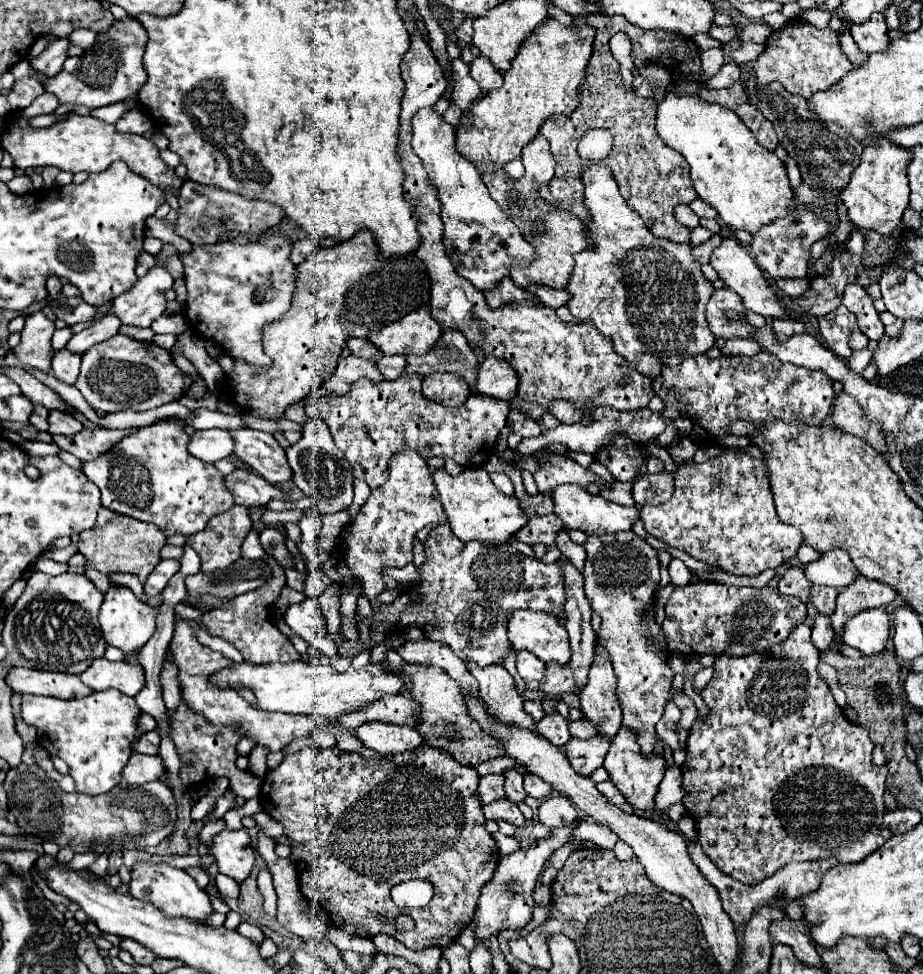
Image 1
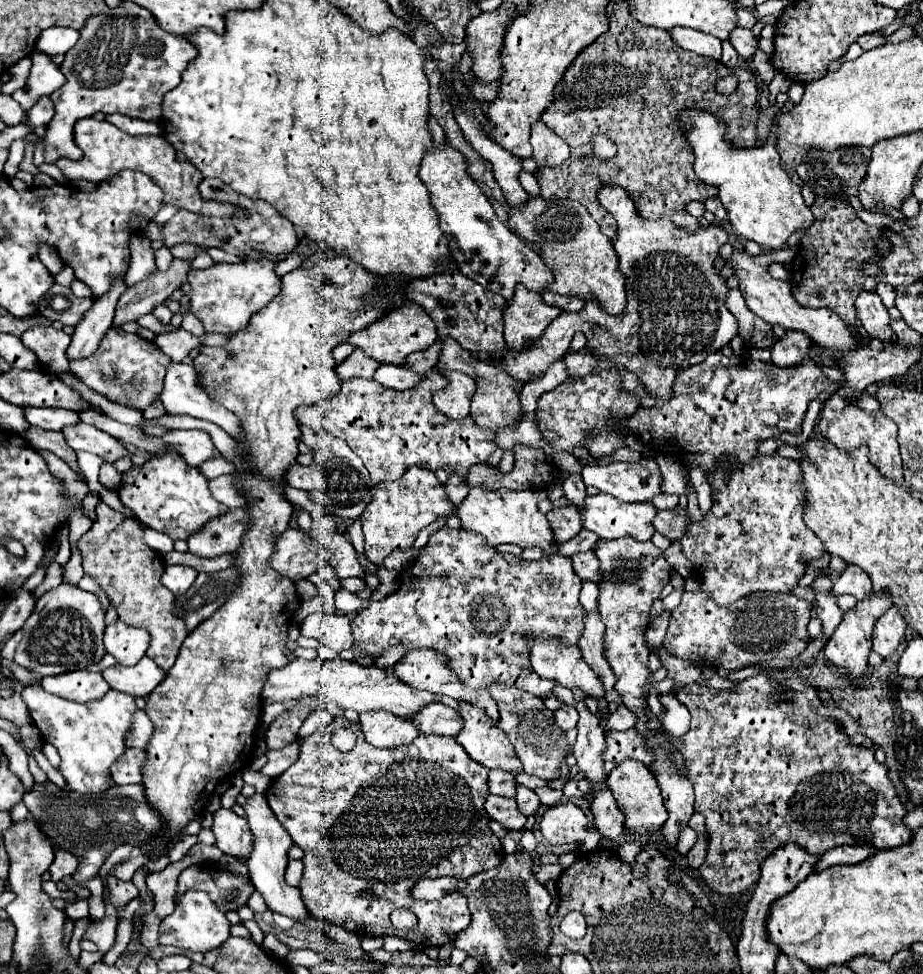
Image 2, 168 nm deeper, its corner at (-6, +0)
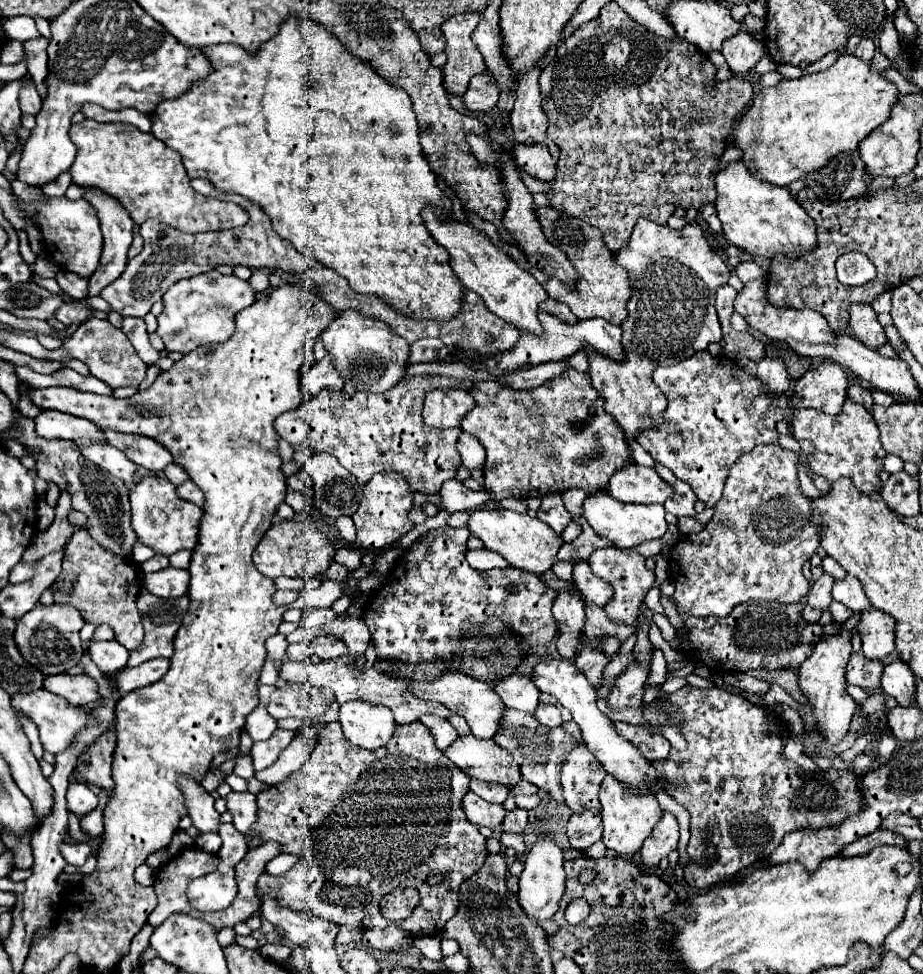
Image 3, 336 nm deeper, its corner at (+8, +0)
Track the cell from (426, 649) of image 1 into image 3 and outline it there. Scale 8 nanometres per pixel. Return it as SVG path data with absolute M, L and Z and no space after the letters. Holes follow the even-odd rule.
M382 659L382 661L378 661L374 665L374 669L380 669L380 673L384 673L384 675L408 681L408 689L412 689L412 693L416 693L416 697L426 699L426 701L438 701L438 703L446 705L450 711L454 711L460 717L464 717L468 721L468 725L470 725L472 735L476 735L480 739L490 739L496 733L496 729L500 725L500 715L504 711L504 703L494 693L494 689L490 689L484 681L472 679L472 677L462 675L462 673L452 672L442 675L438 680L432 681L432 683L428 683L428 681L412 681L408 677L400 677L400 673L396 673L396 665L398 663L394 663L392 659Z

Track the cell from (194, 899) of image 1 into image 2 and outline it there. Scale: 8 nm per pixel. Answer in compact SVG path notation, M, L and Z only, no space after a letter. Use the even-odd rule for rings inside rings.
M190 891L184 893L170 917L166 917L160 925L160 945L174 945L192 953L208 953L212 949L222 947L230 937L230 923L224 913L216 909L216 905L206 897L206 893Z

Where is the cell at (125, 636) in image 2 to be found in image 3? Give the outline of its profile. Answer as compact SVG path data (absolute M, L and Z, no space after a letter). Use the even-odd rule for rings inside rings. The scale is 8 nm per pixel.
M110 639L110 641L90 641L90 655L92 661L102 669L102 673L110 675L126 667L130 651L124 649L124 645L120 645L116 639Z

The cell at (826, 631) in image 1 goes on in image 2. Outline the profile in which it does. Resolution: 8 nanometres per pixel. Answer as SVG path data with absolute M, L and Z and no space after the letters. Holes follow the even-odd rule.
M816 591L816 615L822 621L826 635L832 635L834 629L836 629L836 625L844 617L842 609L836 603L836 597L830 595L830 593L822 593L822 591Z

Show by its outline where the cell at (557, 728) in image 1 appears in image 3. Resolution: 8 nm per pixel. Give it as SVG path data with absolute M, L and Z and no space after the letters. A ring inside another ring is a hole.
M540 703L534 715L536 715L536 719L538 719L542 725L546 725L546 727L550 727L550 729L562 725L560 709L558 709L556 705L544 705L544 703Z

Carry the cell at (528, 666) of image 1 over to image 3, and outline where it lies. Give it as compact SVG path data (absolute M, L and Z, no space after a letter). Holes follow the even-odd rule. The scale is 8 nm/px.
M520 673L508 675L494 689L500 695L502 703L510 709L520 709L520 711L534 713L536 707L538 707L540 691L536 689L536 685L532 685L532 681L528 677L520 675Z

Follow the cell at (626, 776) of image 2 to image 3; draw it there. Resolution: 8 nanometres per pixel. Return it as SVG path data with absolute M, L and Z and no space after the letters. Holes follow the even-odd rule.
M610 773L604 777L600 785L600 805L602 805L600 815L604 821L602 841L606 847L614 849L620 857L638 853L644 839L650 835L650 831L654 829L654 825L660 821L662 815L662 809L652 793L628 793L628 789L624 789L620 781L616 781L616 777L610 777Z

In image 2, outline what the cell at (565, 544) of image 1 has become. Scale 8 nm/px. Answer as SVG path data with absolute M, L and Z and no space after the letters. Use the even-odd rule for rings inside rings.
M594 551L572 555L572 563L574 563L574 571L576 571L576 575L580 579L588 579L588 581L600 583L602 571L600 571L600 561L594 555Z

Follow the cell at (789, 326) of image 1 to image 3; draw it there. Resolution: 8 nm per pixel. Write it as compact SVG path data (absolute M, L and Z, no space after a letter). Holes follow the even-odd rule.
M764 357L758 361L758 379L766 385L768 393L786 393L790 387L790 377L784 361L780 357Z

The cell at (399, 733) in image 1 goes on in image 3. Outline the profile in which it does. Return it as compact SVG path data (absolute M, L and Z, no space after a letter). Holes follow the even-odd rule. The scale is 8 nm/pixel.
M350 701L340 705L340 725L344 737L362 749L378 749L386 745L396 729L390 709L370 705L366 701Z

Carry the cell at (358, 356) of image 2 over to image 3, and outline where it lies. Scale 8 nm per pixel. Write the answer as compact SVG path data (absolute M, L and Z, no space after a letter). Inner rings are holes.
M326 355L324 359L308 365L308 369L302 377L302 385L304 385L306 397L314 397L322 389L340 391L344 387L344 377L340 377L340 373L336 373L336 369L332 365L332 357Z

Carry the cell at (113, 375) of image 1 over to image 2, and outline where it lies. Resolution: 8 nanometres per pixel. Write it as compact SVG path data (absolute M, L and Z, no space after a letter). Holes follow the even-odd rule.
M112 327L106 331L98 349L90 357L72 361L70 371L100 395L142 411L162 393L168 363L170 357L164 355L152 341L146 341L136 333L126 333L120 327Z

